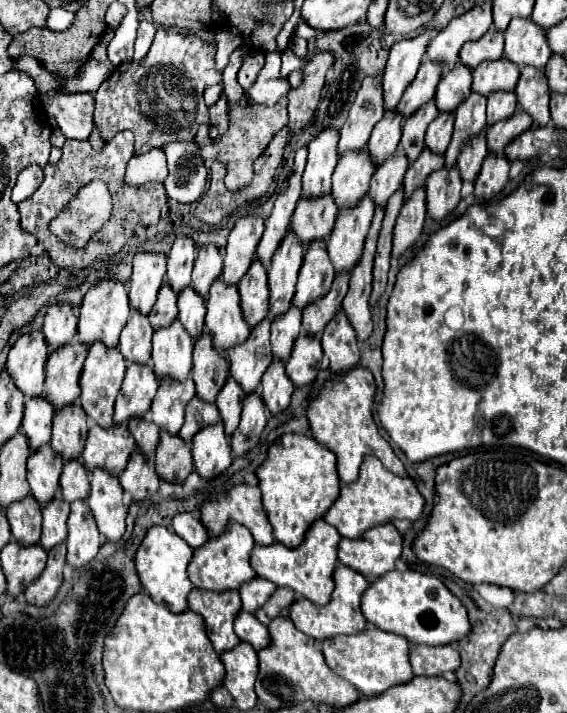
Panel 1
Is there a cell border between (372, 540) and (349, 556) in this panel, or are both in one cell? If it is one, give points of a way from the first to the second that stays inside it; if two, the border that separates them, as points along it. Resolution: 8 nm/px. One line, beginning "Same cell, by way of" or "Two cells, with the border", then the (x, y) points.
Same cell, by way of (376, 551), (357, 561)

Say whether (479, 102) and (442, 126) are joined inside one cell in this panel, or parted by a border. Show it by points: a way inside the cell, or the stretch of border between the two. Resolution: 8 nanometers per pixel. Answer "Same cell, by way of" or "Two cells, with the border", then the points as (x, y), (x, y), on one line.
Two cells, with the border (444, 155), (452, 139), (453, 127), (455, 122), (455, 116), (453, 114)

